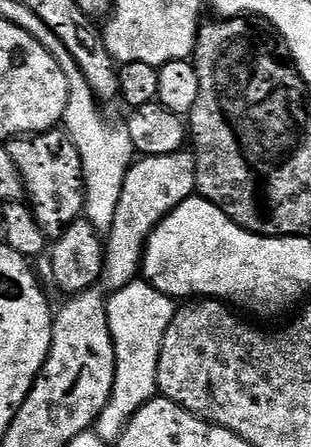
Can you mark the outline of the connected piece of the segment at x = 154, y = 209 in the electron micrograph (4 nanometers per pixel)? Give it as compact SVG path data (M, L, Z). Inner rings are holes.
M182 148L171 152L167 156L144 156L138 157L130 166L127 176L123 180L123 196L119 196L119 208L115 208L115 220L105 242L105 267L101 270L101 282L106 286L106 291L116 292L132 282L138 281L143 270L143 263L146 258L146 243L153 235L153 229L172 212L176 206L183 204L187 199L197 194L197 159L188 149ZM133 221L137 221L138 232L137 242L133 246Z

